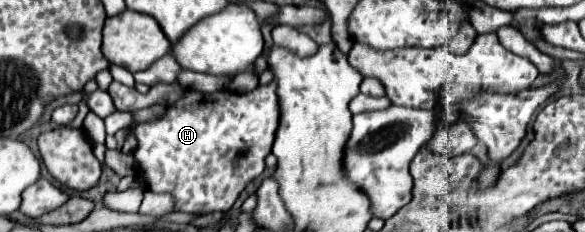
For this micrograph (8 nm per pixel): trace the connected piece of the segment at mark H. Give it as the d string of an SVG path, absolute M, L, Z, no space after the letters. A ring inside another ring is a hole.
M267 83L267 85L259 85L257 89L249 91L249 93L231 93L231 91L217 91L213 95L203 95L197 91L187 91L175 105L171 105L163 117L149 121L149 123L139 123L133 127L133 133L137 137L137 149L135 149L135 159L141 167L141 175L147 181L147 187L155 193L171 193L175 197L175 209L177 211L185 211L185 213L213 213L213 211L229 211L235 203L235 199L239 197L239 193L247 187L249 181L253 181L255 177L259 177L265 169L265 157L271 153L271 145L275 139L275 131L279 127L279 107L277 107L277 83Z

